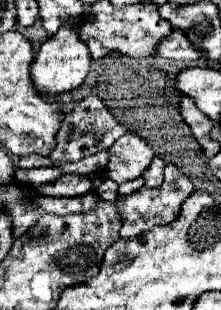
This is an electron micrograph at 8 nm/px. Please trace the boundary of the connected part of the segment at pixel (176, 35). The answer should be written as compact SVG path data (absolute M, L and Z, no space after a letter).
M173 28L171 34L159 40L159 46L155 50L157 50L155 56L163 56L171 60L199 60L201 58L201 52L197 52L189 44L189 40L183 36L183 32L177 28Z

